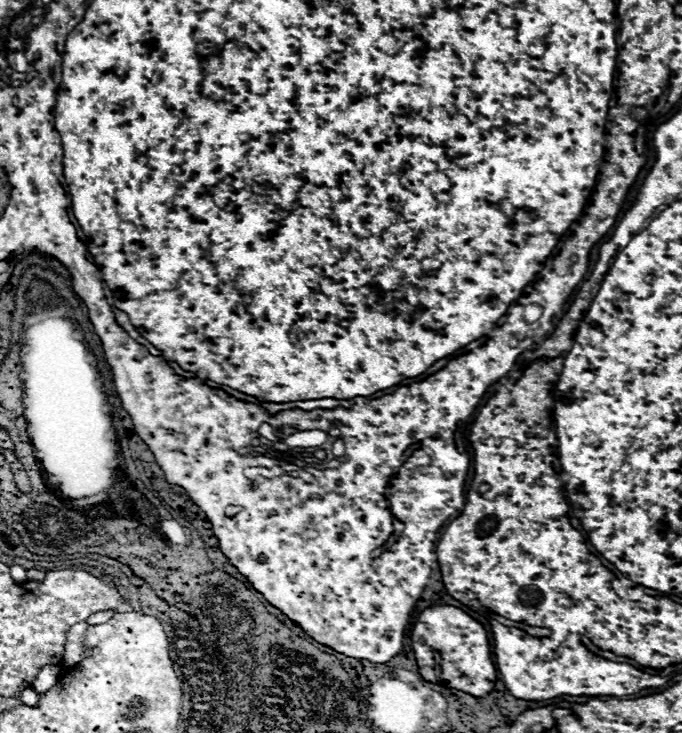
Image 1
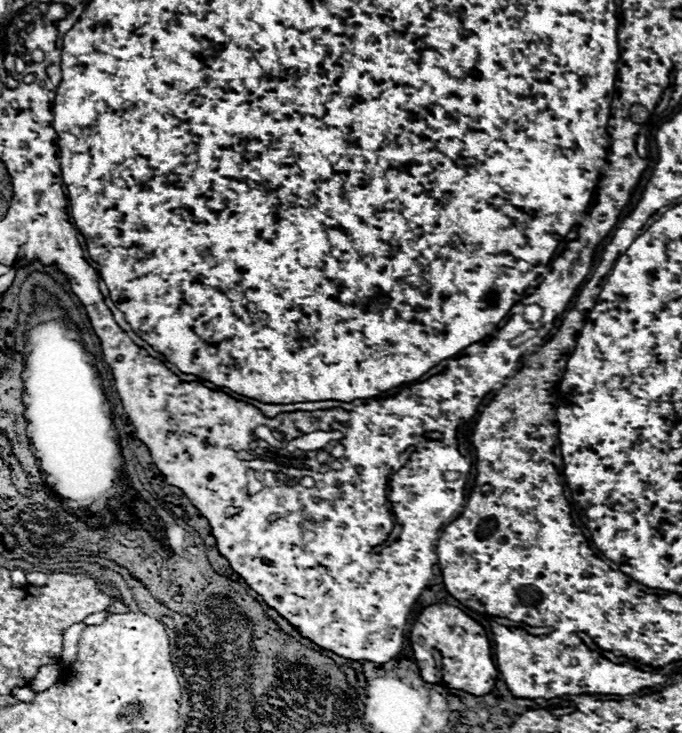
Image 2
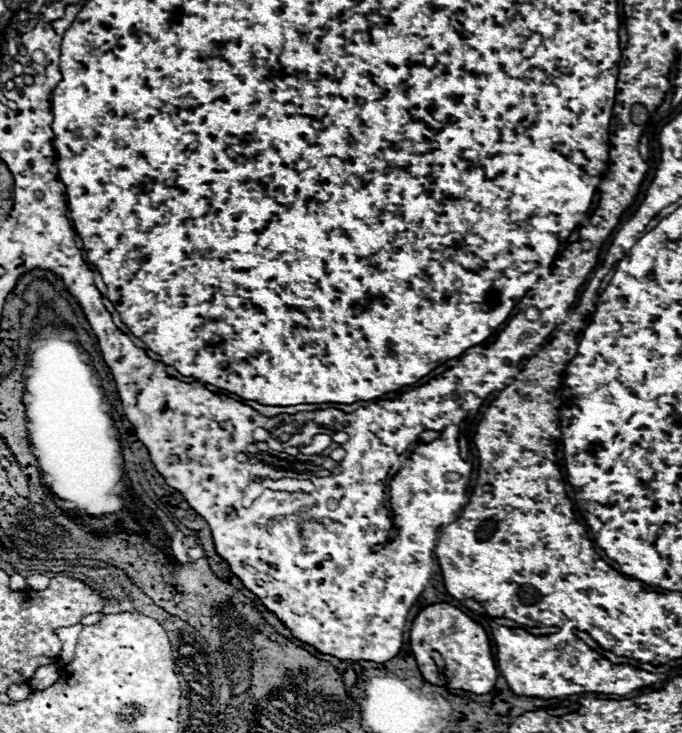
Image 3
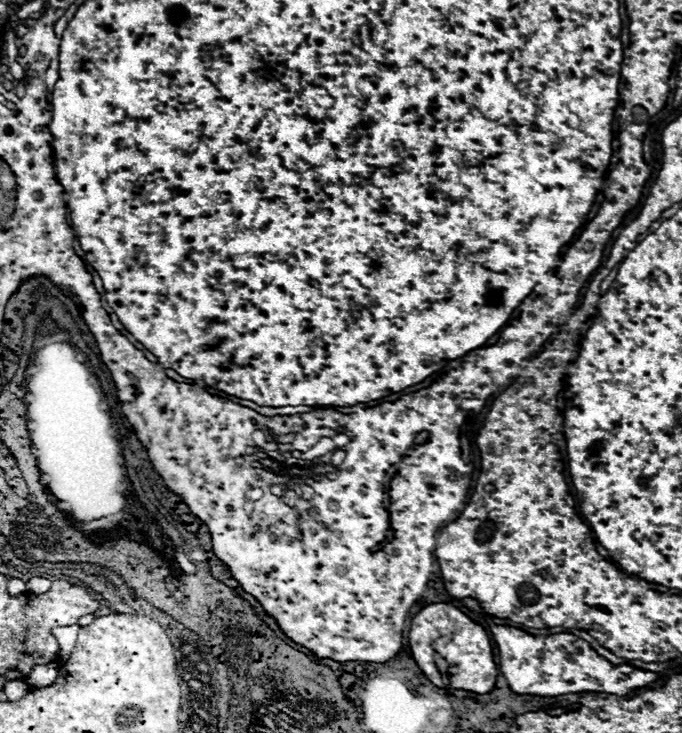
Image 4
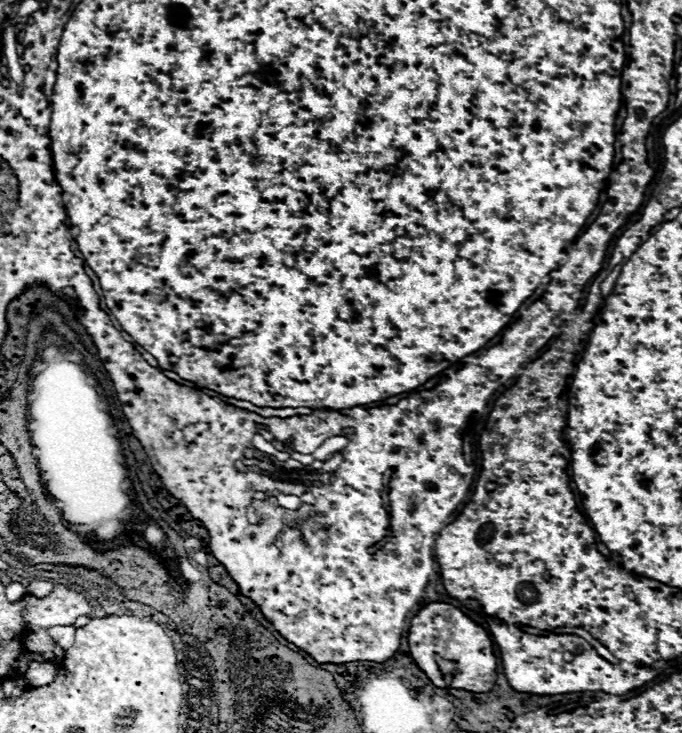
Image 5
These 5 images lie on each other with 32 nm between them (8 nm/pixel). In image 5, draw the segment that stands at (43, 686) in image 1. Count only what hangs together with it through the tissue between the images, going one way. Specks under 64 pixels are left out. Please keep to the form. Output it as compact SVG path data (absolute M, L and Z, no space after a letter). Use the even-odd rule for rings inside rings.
M32 662L28 672L24 674L24 678L30 686L46 686L54 680L54 676L56 676L56 664L52 664L52 662L46 662L46 664Z

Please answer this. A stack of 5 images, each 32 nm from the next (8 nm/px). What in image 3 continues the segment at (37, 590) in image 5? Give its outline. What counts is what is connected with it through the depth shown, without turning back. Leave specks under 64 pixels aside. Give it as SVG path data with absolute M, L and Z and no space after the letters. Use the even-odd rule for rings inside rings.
M38 572L30 574L26 580L28 580L28 588L34 588L34 590L44 590L50 582L50 578L46 574L38 574Z

